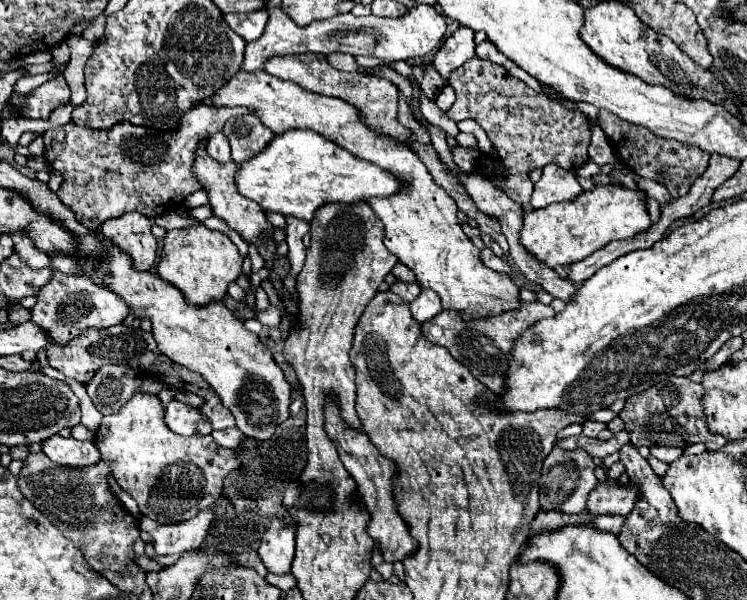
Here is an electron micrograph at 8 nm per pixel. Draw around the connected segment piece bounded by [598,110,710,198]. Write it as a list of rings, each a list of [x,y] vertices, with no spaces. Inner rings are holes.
[[[608,110],[598,112],[598,124],[604,130],[604,134],[608,136],[620,162],[628,170],[636,172],[638,176],[650,178],[650,180],[666,186],[672,198],[684,196],[690,190],[690,186],[694,184],[694,180],[708,168],[710,156],[708,156],[708,152],[702,152],[702,148],[678,144],[676,140],[662,140],[662,138],[654,136],[654,132],[650,132],[648,128],[642,128],[640,124],[612,122],[612,114]]]

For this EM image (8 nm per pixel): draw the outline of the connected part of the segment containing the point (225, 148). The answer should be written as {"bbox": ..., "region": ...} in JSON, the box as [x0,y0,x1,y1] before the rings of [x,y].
{"bbox":[208,132,230,162],"region":[[[216,132],[214,136],[208,138],[208,154],[220,162],[230,160],[230,144],[228,144],[226,136],[222,136],[222,132]]]}

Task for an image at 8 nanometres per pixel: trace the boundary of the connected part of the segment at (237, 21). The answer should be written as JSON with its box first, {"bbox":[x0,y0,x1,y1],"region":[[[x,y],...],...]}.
{"bbox":[224,12,268,42],"region":[[[244,12],[244,14],[224,14],[228,26],[240,34],[246,42],[258,40],[266,28],[268,12]]]}

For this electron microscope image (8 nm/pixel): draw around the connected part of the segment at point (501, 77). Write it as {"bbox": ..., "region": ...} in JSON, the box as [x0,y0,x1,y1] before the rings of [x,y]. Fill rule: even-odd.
{"bbox":[448,58,590,204],"region":[[[472,58],[456,68],[448,80],[456,90],[456,102],[448,110],[452,120],[476,120],[492,142],[492,152],[478,158],[478,170],[500,186],[518,204],[528,204],[532,186],[526,186],[526,176],[540,166],[558,164],[566,170],[578,170],[588,158],[590,130],[588,120],[582,112],[564,110],[558,102],[540,92],[534,92],[518,78],[508,76],[506,68]],[[496,156],[500,166],[496,166]],[[500,176],[506,176],[500,180]]]}

